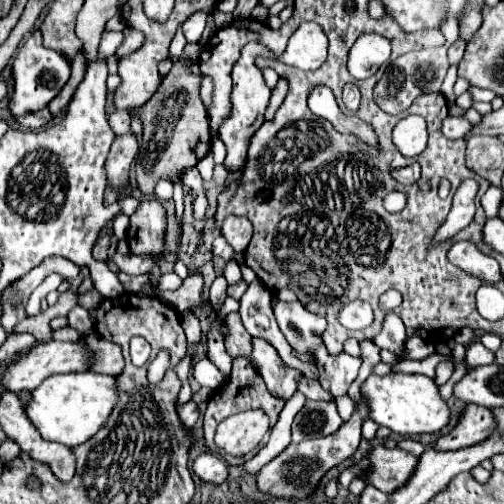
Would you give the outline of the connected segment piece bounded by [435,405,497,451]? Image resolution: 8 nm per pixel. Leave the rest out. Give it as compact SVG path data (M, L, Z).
M467 405L457 427L449 435L441 437L435 447L439 451L457 451L469 445L477 445L477 441L493 435L495 429L497 421L493 421L493 411L479 405Z

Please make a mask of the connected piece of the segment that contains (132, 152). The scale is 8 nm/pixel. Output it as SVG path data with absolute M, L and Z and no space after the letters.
M133 133L115 137L107 163L105 163L105 173L107 173L107 179L111 181L111 185L127 187L129 167L137 155L137 149L139 149L139 143Z

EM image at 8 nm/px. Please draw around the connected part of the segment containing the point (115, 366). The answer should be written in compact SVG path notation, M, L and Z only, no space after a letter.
M89 333L83 337L83 343L87 343L91 347L91 351L97 355L95 363L93 365L93 371L97 373L107 373L107 375L121 375L123 373L123 367L125 367L125 361L123 361L123 355L121 355L121 349L117 345L113 345L111 341L103 339L99 333Z

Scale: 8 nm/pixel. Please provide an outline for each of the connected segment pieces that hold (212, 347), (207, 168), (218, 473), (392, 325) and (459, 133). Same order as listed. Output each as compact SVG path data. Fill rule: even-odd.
M213 321L213 329L209 331L209 343L207 343L207 357L219 367L219 371L223 371L223 375L229 375L231 373L231 357L229 353L225 351L225 345L223 345L223 335L219 331L221 327L221 321Z
M209 153L203 161L199 161L197 169L199 169L203 181L211 181L211 177L213 177L213 167L215 167L215 163L213 163L213 153Z
M201 453L195 461L193 461L193 471L195 475L205 481L205 483L213 483L213 485L221 485L225 483L227 475L229 475L229 467L225 461L221 461L221 457L217 457L215 453Z
M391 311L387 313L385 317L385 323L383 323L383 329L381 333L375 337L375 345L383 347L383 349L389 349L391 353L403 357L403 345L407 341L407 335L403 333L403 321Z
M447 117L441 127L447 139L465 139L471 133L471 129L473 125L467 119L457 119L457 117Z

